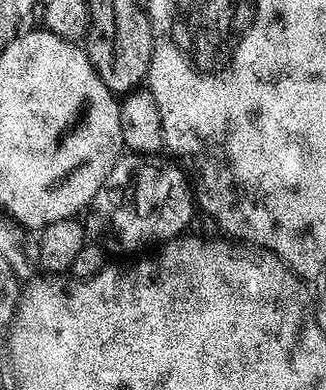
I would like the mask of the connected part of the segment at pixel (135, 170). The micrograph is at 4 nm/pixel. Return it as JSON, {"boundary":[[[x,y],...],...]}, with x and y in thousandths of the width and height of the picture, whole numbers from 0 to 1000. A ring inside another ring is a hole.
{"boundary":[[[387,395],[328,454],[291,513],[298,551],[322,562],[322,582],[408,644],[454,623],[503,628],[521,613],[571,600],[598,549],[598,503],[571,441],[515,405]]]}

